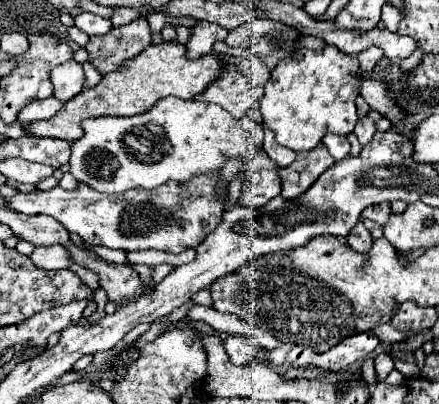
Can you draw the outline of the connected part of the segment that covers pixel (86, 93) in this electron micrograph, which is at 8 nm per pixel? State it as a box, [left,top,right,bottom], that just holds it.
[27,41,219,141]

